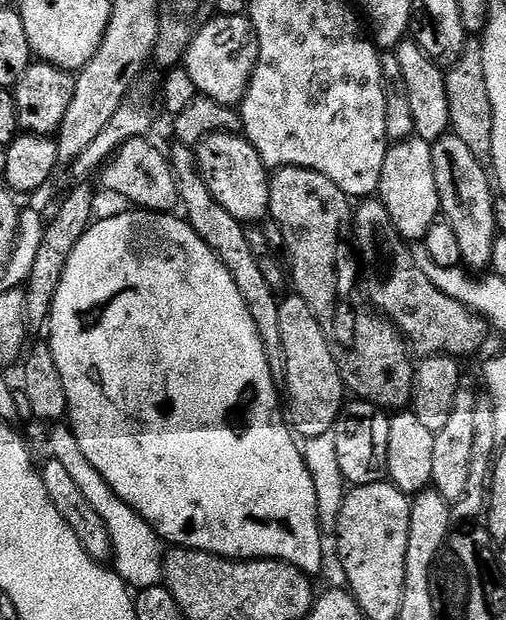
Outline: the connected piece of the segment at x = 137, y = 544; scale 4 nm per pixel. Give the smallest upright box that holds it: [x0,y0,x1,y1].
[50,426,162,585]

